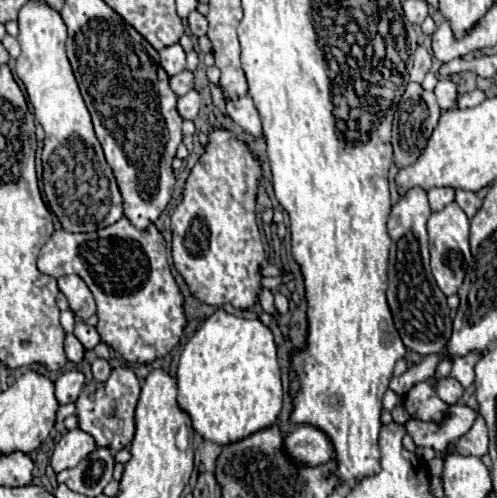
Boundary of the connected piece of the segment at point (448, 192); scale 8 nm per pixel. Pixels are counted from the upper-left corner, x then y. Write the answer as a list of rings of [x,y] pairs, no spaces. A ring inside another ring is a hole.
[[[436,187],[428,191],[428,201],[432,211],[442,211],[448,203],[454,201],[454,189],[450,187]]]

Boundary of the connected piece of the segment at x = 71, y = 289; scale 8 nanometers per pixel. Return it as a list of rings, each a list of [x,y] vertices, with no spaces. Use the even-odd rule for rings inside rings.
[[[64,275],[58,279],[58,289],[66,295],[70,309],[74,311],[76,317],[86,321],[96,313],[94,297],[88,289],[88,285],[78,277],[78,275]]]

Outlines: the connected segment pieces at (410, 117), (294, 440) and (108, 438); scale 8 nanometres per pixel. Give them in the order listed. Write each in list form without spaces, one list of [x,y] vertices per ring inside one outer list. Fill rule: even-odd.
[[[410,83],[398,103],[398,111],[394,115],[394,127],[392,127],[392,147],[394,147],[394,161],[398,167],[412,165],[420,151],[426,147],[428,137],[432,135],[436,123],[440,117],[440,107],[436,103],[436,97],[432,91],[424,91],[418,83]]]
[[[300,425],[284,437],[284,451],[292,463],[304,463],[304,467],[316,467],[332,461],[334,449],[330,439],[316,427]]]
[[[128,367],[112,369],[110,379],[104,383],[90,381],[76,401],[80,429],[90,433],[98,447],[108,447],[112,453],[122,447],[128,447],[134,437],[134,409],[138,397],[140,397],[140,381]]]

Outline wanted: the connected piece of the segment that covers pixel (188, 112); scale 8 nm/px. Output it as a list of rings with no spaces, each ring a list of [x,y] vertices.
[[[192,89],[190,93],[178,97],[176,109],[178,109],[182,119],[190,119],[192,121],[198,115],[198,109],[200,109],[200,95],[198,95],[198,91]]]

